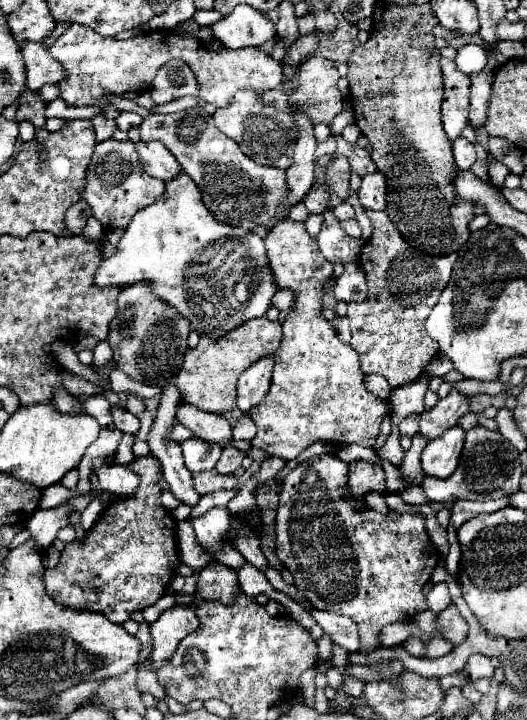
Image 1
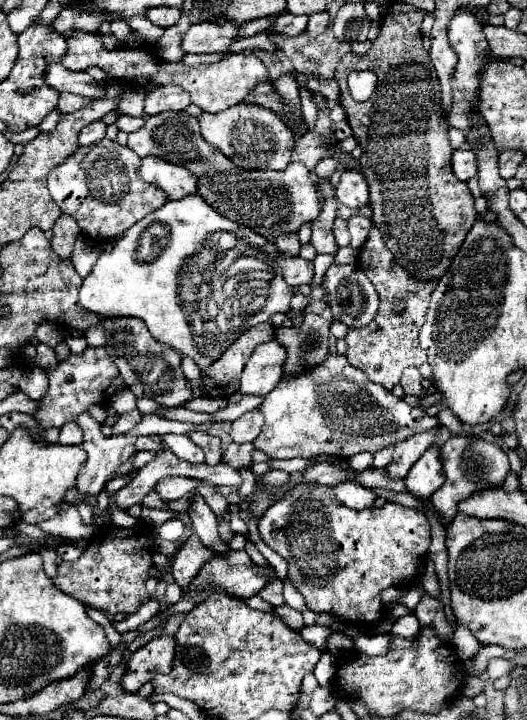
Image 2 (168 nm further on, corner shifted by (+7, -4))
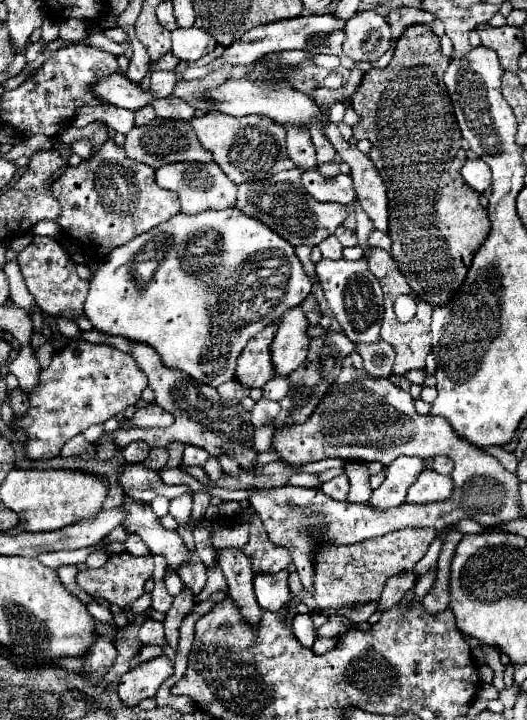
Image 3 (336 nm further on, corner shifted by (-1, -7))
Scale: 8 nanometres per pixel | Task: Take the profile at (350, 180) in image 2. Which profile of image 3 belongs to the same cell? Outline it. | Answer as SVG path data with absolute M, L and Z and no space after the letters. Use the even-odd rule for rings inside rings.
M319 170L305 172L301 178L305 190L319 202L353 204L357 200L353 180L349 174L339 174L335 178L325 178Z

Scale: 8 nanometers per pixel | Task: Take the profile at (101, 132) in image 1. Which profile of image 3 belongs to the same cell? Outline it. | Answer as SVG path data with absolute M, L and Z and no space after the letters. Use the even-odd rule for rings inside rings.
M85 138L85 140L77 140L77 142L71 144L71 152L73 152L75 156L79 156L81 160L85 160L85 158L89 158L91 152L93 152L93 142L91 142L89 138Z

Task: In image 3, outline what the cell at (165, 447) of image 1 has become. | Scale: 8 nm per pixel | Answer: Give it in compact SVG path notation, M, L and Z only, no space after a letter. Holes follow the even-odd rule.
M221 548L219 566L227 578L229 596L241 608L243 618L255 626L261 618L261 612L253 592L253 568L249 568L249 556L245 556L239 548Z

